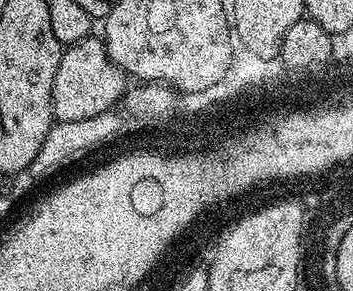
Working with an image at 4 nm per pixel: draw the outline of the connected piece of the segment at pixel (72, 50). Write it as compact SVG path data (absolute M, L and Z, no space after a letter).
M92 34L80 42L69 45L63 51L60 58L60 67L56 70L56 82L52 82L52 110L54 119L57 122L81 122L84 118L96 118L100 114L111 111L115 107L114 103L127 95L128 77L122 69L117 68L112 62L112 58L106 49L105 39Z

